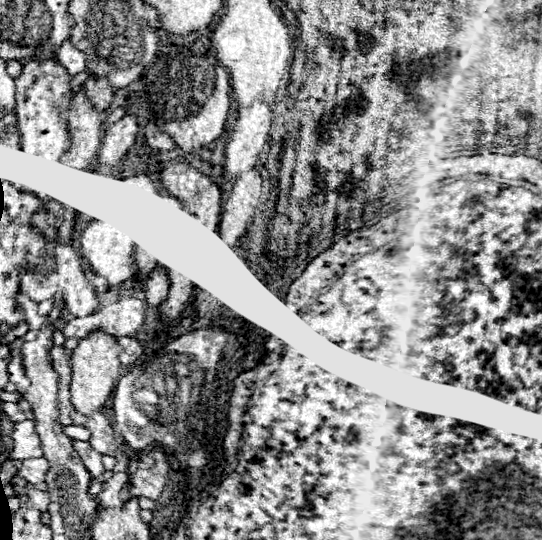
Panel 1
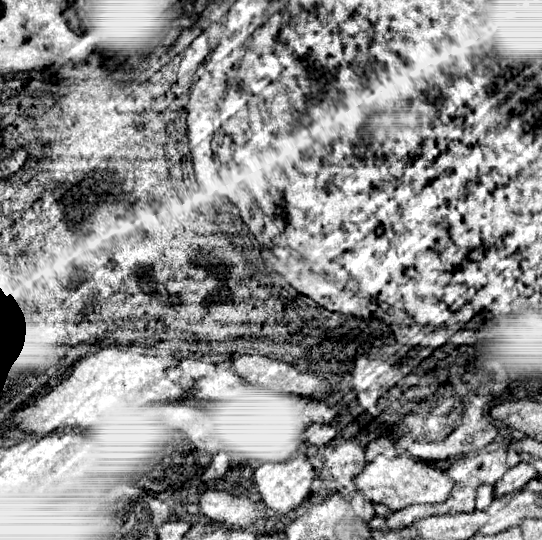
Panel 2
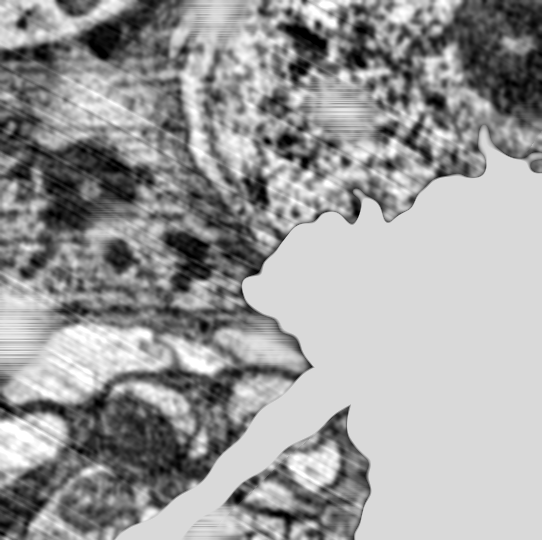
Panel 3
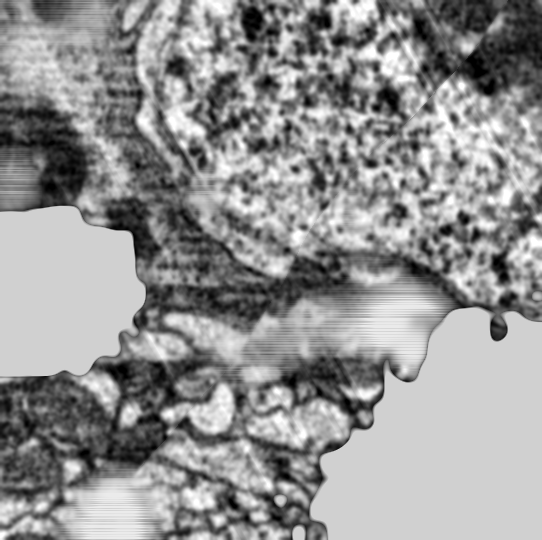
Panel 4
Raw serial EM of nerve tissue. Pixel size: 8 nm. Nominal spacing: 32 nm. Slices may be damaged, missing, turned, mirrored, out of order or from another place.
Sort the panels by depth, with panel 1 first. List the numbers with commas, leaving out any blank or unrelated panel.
1, 2, 3, 4

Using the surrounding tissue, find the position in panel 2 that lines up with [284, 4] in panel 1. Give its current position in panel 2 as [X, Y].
[61, 363]

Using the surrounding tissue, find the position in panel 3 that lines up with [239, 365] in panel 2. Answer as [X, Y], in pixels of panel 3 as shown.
[211, 338]

